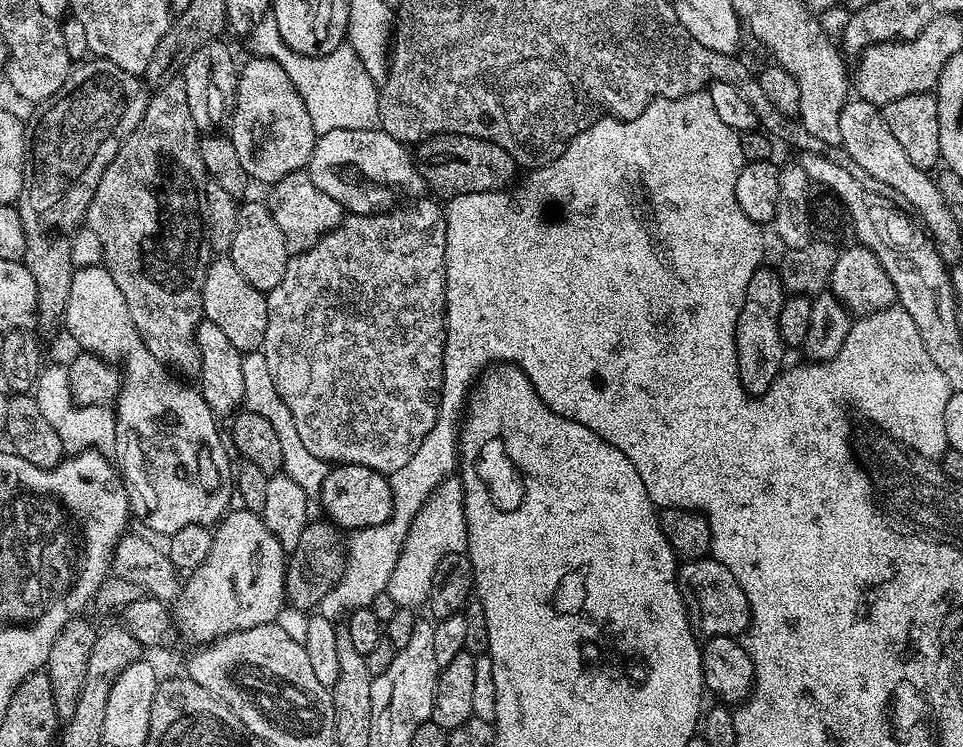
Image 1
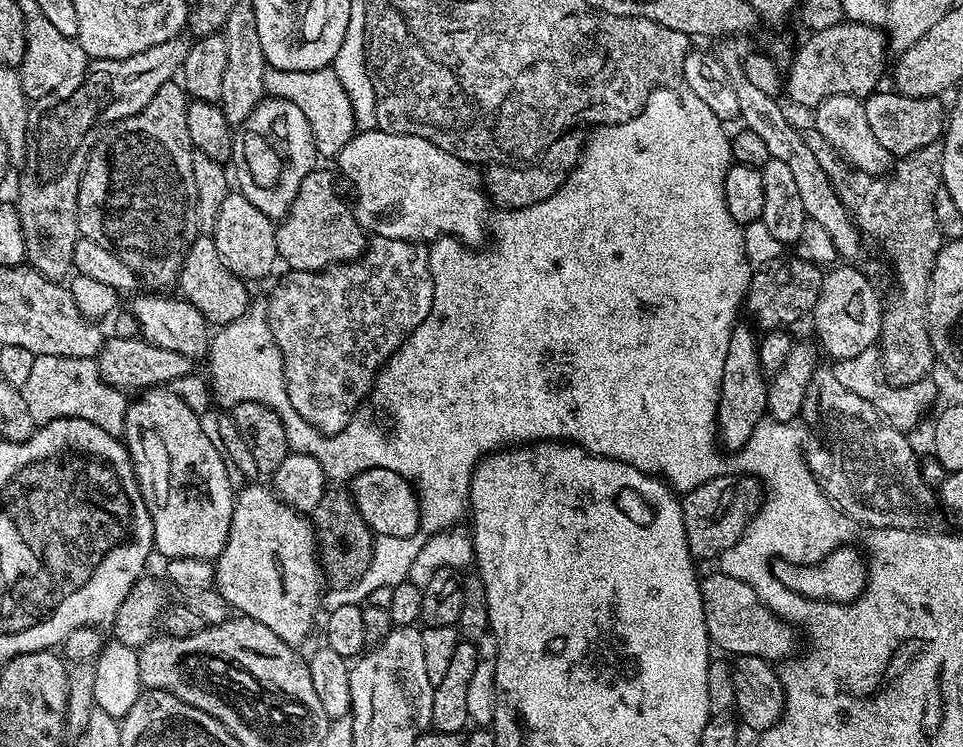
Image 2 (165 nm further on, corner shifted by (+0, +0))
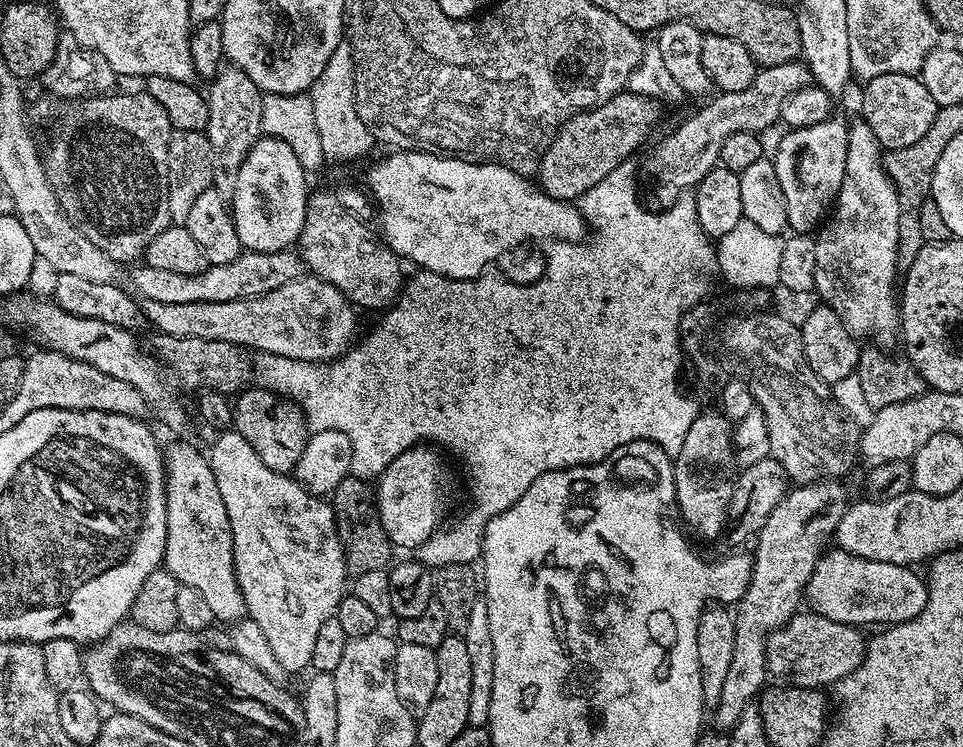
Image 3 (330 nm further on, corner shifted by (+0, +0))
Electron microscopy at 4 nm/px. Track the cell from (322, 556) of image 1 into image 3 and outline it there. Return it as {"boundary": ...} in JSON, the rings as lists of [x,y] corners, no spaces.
{"boundary":[[[349,475],[330,494],[332,513],[336,519],[336,529],[340,545],[344,551],[344,570],[355,578],[369,570],[388,568],[393,563],[394,545],[388,541],[386,530],[382,530],[380,515],[376,509],[376,493],[367,479]]]}

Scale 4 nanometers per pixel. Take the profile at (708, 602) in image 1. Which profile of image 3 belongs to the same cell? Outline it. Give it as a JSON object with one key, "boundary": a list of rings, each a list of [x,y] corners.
{"boundary":[[[808,610],[803,614],[792,617],[788,623],[768,633],[764,650],[764,662],[769,673],[785,676],[785,681],[791,682],[798,688],[816,688],[820,684],[835,685],[836,681],[849,676],[864,659],[866,647],[865,637],[860,637],[861,629],[850,624],[839,624],[830,618],[820,616],[817,612]]]}

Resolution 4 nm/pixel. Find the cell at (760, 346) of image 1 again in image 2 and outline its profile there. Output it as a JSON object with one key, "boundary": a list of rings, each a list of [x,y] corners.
{"boundary":[[[743,322],[733,324],[730,346],[726,346],[726,362],[722,365],[716,426],[719,443],[725,449],[732,448],[731,450],[743,448],[744,443],[751,438],[752,431],[759,426],[761,420],[765,419],[768,412],[770,384],[766,379],[765,372],[760,369],[757,333],[752,333],[753,325],[748,324],[743,324]]]}

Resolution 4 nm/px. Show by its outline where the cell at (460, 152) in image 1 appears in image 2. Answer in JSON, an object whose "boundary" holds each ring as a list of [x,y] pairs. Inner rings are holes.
{"boundary":[[[576,130],[563,132],[550,147],[541,152],[535,160],[517,166],[512,162],[492,162],[488,169],[482,172],[482,187],[491,203],[497,204],[497,209],[525,208],[534,206],[538,202],[546,202],[554,190],[562,186],[562,182],[568,177],[568,173],[576,167],[580,155],[584,153],[585,137],[579,136]],[[508,163],[508,164],[500,164]],[[513,164],[513,165],[512,165]],[[520,167],[520,168],[515,168]]]}

